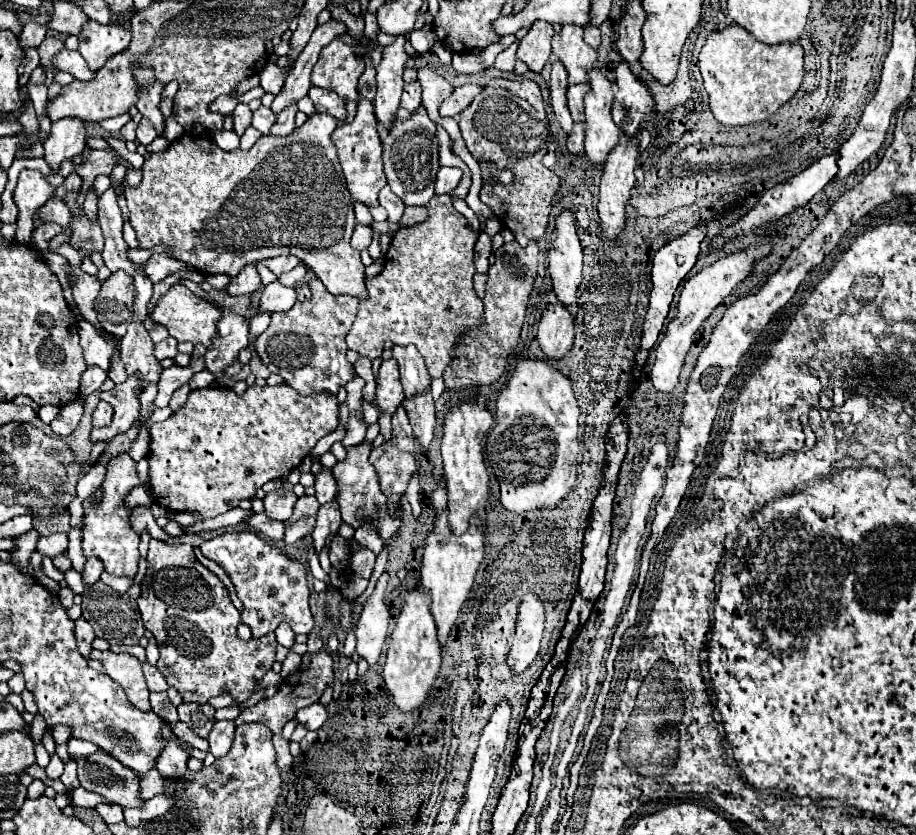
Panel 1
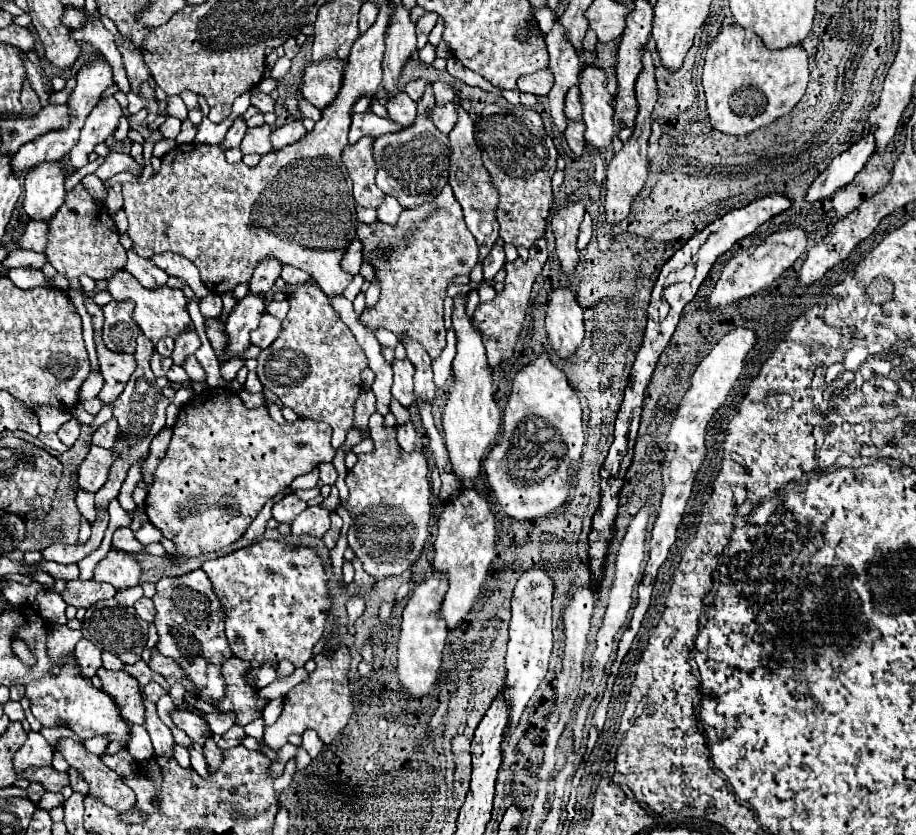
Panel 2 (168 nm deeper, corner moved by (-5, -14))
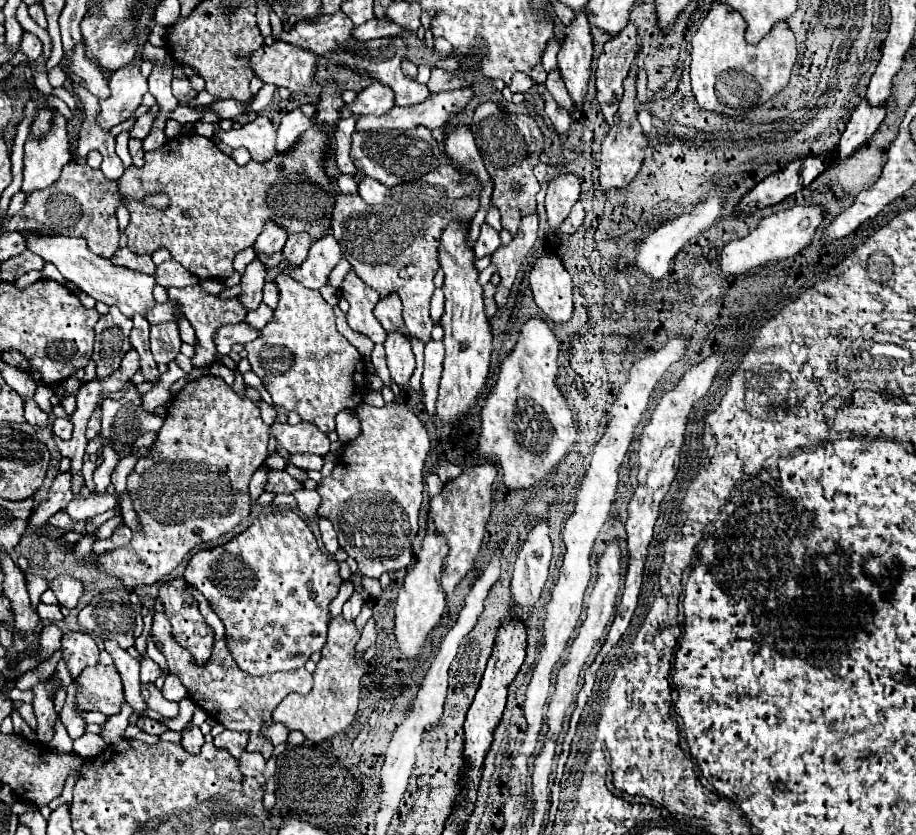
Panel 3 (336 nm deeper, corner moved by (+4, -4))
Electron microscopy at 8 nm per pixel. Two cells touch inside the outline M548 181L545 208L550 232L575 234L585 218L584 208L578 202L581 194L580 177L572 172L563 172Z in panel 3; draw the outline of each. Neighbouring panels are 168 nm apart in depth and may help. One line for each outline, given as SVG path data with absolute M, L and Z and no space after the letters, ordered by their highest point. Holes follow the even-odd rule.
M563 172L548 180L545 208L550 232L559 231L560 224L568 218L572 207L580 198L580 177L572 172Z
M576 202L572 207L572 211L568 215L568 218L560 224L559 231L564 235L572 235L575 234L576 230L579 230L579 226L581 226L582 220L584 220L584 208L582 208L582 204L580 202Z

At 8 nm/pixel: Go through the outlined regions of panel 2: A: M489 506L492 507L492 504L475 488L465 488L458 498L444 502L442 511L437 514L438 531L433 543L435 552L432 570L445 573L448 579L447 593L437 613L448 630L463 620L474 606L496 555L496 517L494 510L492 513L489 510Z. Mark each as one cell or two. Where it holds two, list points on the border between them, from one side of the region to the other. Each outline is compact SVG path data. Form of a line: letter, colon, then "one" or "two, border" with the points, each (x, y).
A: one

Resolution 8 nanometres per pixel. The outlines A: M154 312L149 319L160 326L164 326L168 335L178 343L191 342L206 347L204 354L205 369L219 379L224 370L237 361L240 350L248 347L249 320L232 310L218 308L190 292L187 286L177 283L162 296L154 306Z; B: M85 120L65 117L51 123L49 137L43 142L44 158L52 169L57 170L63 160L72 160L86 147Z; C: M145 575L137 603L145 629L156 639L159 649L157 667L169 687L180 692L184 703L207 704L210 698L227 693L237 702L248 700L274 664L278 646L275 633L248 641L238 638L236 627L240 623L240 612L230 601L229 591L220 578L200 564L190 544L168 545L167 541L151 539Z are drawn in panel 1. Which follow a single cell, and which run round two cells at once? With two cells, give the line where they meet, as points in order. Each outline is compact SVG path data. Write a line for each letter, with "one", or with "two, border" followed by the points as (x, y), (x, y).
A: two, border (221, 310), (215, 324), (216, 334), (210, 340), (207, 349)
B: one
C: one

